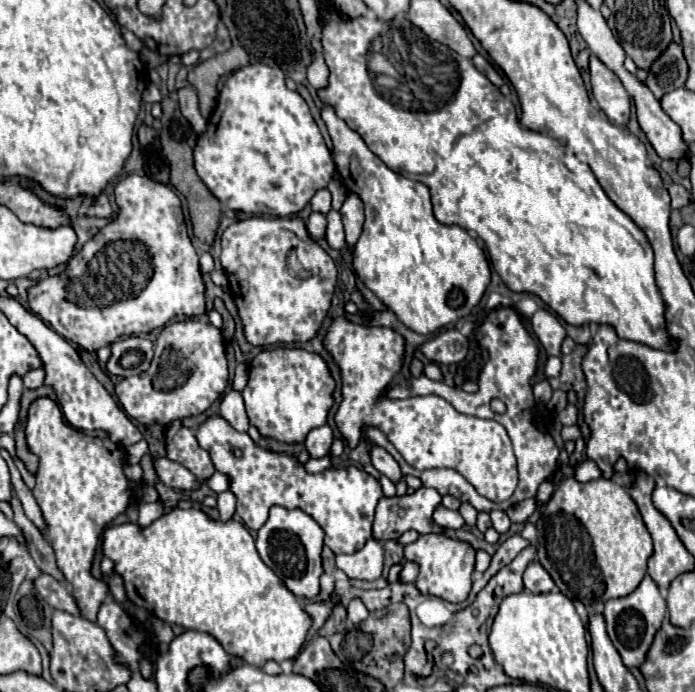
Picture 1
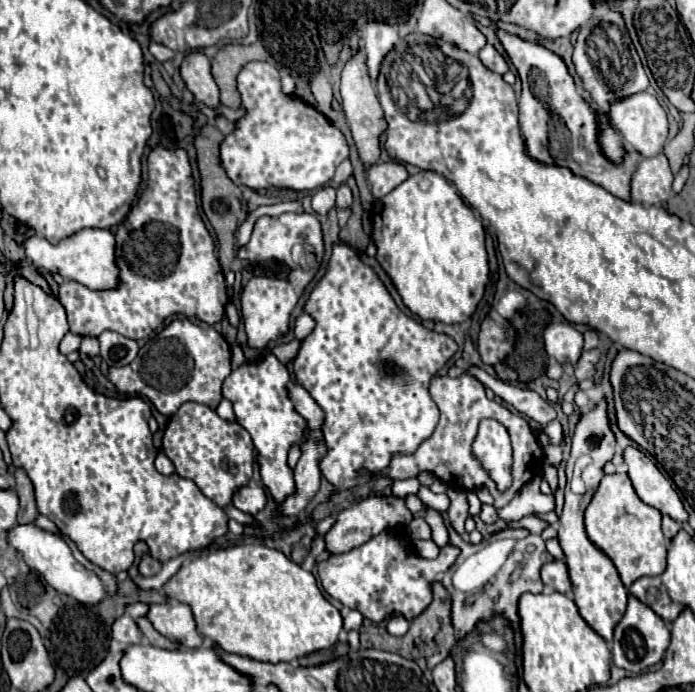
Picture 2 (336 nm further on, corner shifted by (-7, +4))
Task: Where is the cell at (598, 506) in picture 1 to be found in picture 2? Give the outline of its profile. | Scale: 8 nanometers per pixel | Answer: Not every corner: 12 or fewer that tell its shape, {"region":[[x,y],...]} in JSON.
{"region":[[605,474],[589,540],[629,588],[667,564],[661,512]]}

